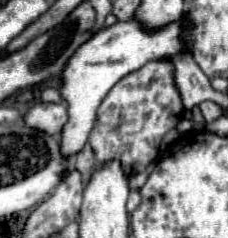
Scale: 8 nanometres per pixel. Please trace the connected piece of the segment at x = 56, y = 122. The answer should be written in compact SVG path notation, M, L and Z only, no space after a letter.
M36 103L22 115L22 121L48 135L60 135L68 121L68 111L64 103Z

